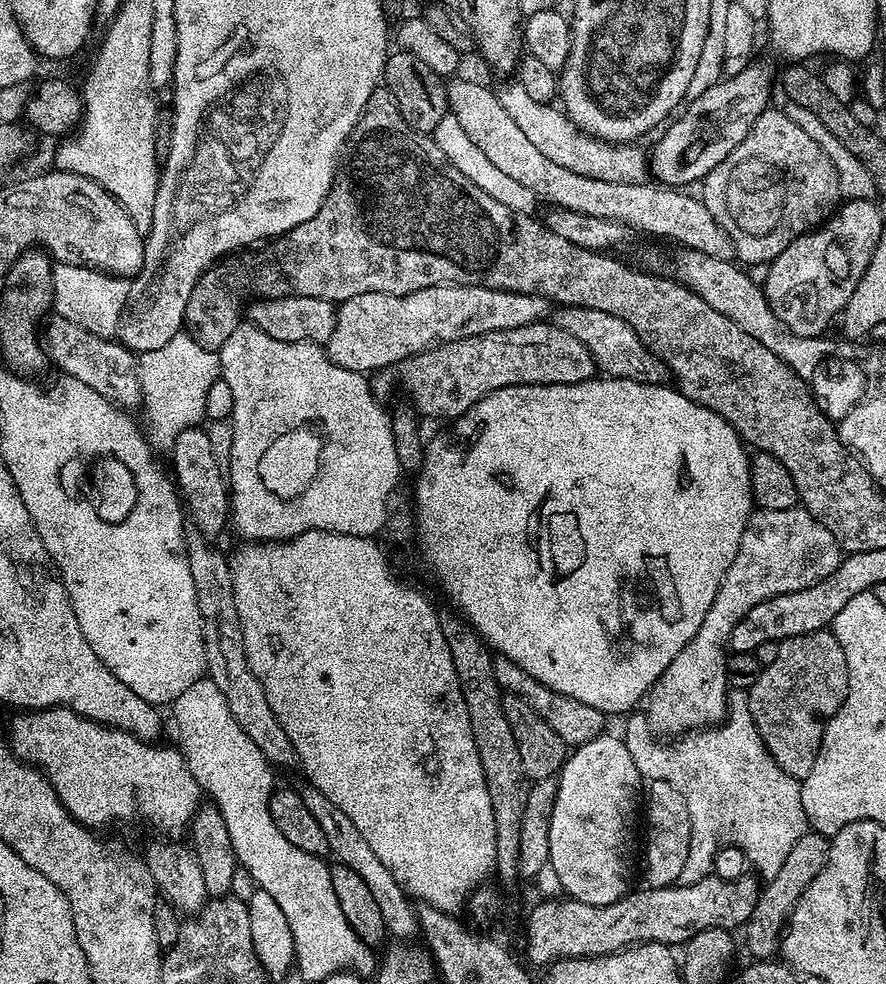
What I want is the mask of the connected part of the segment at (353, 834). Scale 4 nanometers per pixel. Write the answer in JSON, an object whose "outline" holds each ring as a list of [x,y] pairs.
{"outline":[[[315,786],[308,787],[301,787],[299,794],[302,802],[306,804],[306,808],[318,822],[318,826],[322,828],[329,853],[336,862],[344,863],[366,882],[367,889],[374,894],[374,899],[378,902],[379,913],[382,914],[387,935],[400,942],[415,941],[412,939],[417,939],[418,936],[418,912],[413,901],[400,887],[400,881],[394,878],[394,874],[390,874],[390,870],[386,870],[386,866],[382,866],[382,862],[378,862],[378,854],[374,854],[374,850],[370,850],[370,842],[366,842],[366,838],[360,833],[358,826],[354,826],[354,822],[350,822],[350,818],[346,818],[346,814],[342,814],[342,810],[338,810],[338,806],[331,796],[326,795],[324,791]]]}

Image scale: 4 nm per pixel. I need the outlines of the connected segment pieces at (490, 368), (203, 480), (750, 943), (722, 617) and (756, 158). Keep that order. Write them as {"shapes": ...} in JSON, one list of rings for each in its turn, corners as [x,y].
{"shapes":[[[[552,322],[527,324],[514,330],[494,330],[490,334],[474,334],[457,340],[446,340],[439,344],[408,356],[398,365],[400,384],[404,387],[407,399],[421,417],[433,416],[436,420],[451,422],[464,412],[470,410],[486,394],[494,390],[502,390],[506,386],[519,384],[577,384],[583,380],[593,379],[598,369],[590,350],[566,334],[566,330],[556,327]]],[[[203,427],[187,428],[178,433],[171,441],[172,468],[171,475],[182,482],[187,498],[187,517],[191,525],[205,536],[214,534],[228,526],[230,518],[230,496],[227,491],[227,479],[222,471],[221,461],[210,451],[210,438]]],[[[809,830],[802,838],[798,838],[798,843],[795,844],[794,850],[790,850],[782,870],[778,870],[778,874],[774,874],[774,878],[763,885],[758,902],[754,906],[754,914],[750,914],[748,923],[742,929],[744,944],[752,958],[762,961],[775,957],[775,952],[777,955],[781,951],[782,937],[796,904],[802,898],[806,886],[810,886],[822,866],[826,866],[829,843],[829,837]]],[[[797,506],[790,510],[753,511],[748,520],[746,530],[742,530],[742,542],[738,542],[738,554],[734,554],[734,562],[730,562],[730,570],[726,570],[726,578],[722,578],[722,586],[718,586],[718,594],[714,594],[714,602],[710,602],[710,610],[706,618],[702,618],[702,626],[698,626],[698,634],[686,645],[666,666],[666,670],[658,678],[646,697],[646,715],[648,727],[660,738],[680,738],[686,730],[703,730],[716,726],[723,721],[728,710],[728,669],[726,667],[726,649],[729,647],[732,631],[758,602],[766,602],[766,598],[774,598],[778,594],[790,594],[794,590],[802,590],[806,586],[814,586],[822,582],[840,565],[842,549],[840,543],[815,520],[812,515]]],[[[776,106],[769,107],[757,118],[750,134],[746,134],[746,138],[734,146],[729,156],[718,162],[718,166],[714,166],[714,170],[704,177],[702,187],[706,210],[710,210],[710,214],[714,214],[714,222],[726,230],[736,251],[736,260],[745,265],[771,264],[778,254],[782,254],[782,250],[786,250],[786,246],[790,246],[790,242],[820,227],[842,200],[838,174],[826,150],[822,150],[822,146],[818,146],[818,142],[814,142],[814,138],[810,138],[810,134],[806,134],[798,122],[790,122],[787,111],[780,109],[779,112]]]]}

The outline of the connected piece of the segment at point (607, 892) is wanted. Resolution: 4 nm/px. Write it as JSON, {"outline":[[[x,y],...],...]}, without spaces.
{"outline":[[[602,734],[598,738],[594,738],[585,744],[575,745],[571,749],[570,755],[564,761],[558,773],[558,783],[556,786],[556,797],[554,798],[554,806],[550,814],[550,830],[548,831],[548,841],[550,842],[550,850],[548,851],[548,863],[550,872],[556,875],[558,883],[564,887],[563,895],[565,897],[577,900],[578,902],[586,902],[590,906],[610,906],[610,902],[618,902],[623,896],[628,895],[630,885],[628,879],[632,876],[632,819],[636,816],[636,808],[632,805],[632,796],[641,795],[642,784],[640,788],[640,768],[637,757],[630,754],[630,750],[626,750],[623,739],[619,735],[608,736]]]}

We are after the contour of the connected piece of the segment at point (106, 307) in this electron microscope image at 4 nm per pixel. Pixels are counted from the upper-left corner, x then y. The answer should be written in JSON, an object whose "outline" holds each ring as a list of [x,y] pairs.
{"outline":[[[56,264],[52,269],[52,303],[55,315],[66,318],[90,334],[116,336],[120,325],[120,316],[124,312],[130,282],[125,277],[113,277],[84,265]]]}

